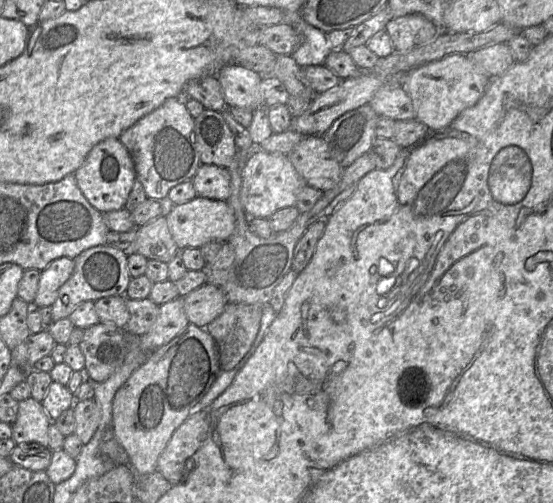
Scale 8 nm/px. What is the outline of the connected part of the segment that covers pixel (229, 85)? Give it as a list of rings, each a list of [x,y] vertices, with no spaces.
[[[228,63],[217,69],[217,78],[227,108],[238,107],[254,111],[261,107],[262,77],[257,72]]]

